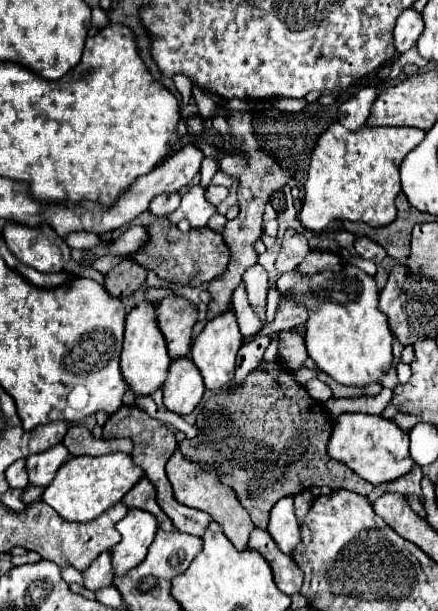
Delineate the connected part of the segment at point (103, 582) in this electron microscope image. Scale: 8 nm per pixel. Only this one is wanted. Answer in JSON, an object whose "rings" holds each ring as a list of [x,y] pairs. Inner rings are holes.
{"rings":[[[104,552],[100,554],[84,572],[82,572],[82,578],[84,578],[84,586],[88,590],[100,590],[100,588],[106,588],[112,584],[112,562],[110,562],[110,552]]]}

